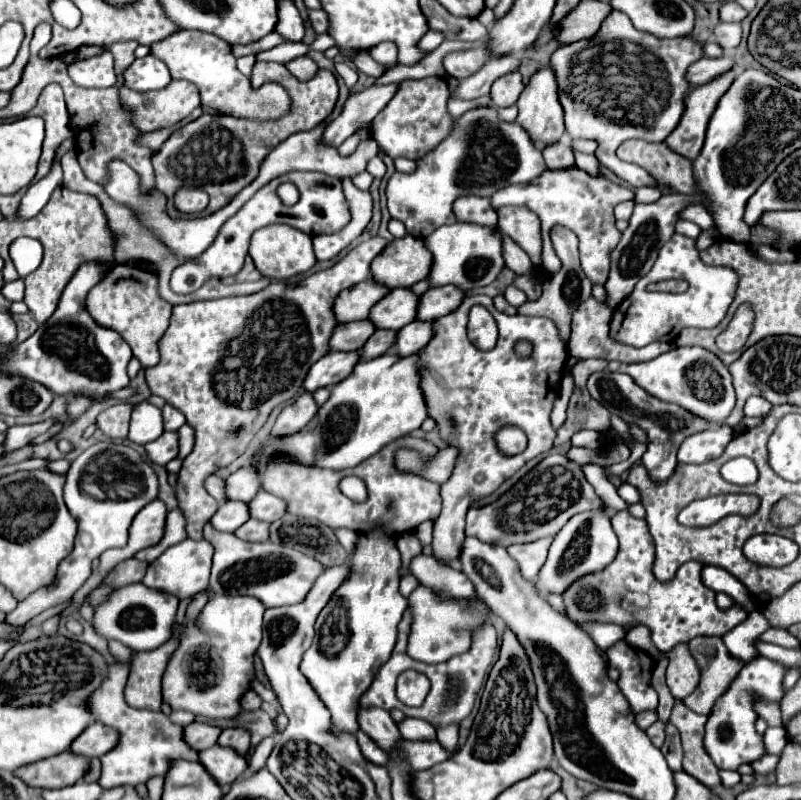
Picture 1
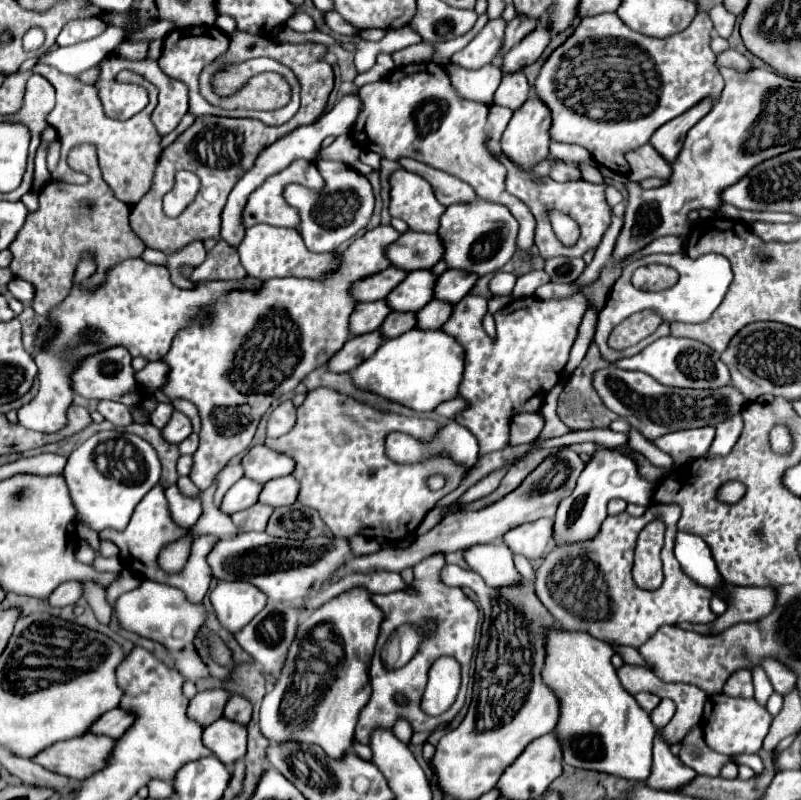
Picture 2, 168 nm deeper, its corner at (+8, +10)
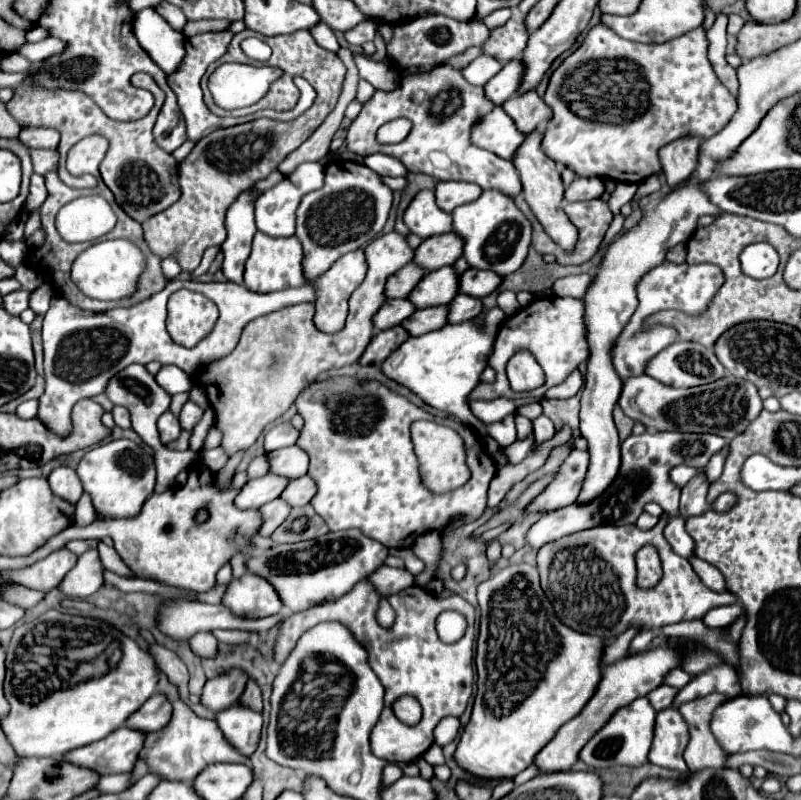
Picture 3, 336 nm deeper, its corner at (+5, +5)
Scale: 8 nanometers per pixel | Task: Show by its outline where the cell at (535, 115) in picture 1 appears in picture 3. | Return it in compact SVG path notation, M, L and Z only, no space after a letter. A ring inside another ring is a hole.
M533 131L525 137L525 143L519 147L517 157L513 159L513 165L517 167L519 175L521 175L521 183L523 183L523 195L527 205L531 207L533 215L537 217L537 221L541 223L541 227L545 229L545 233L561 247L561 249L569 249L575 245L577 241L577 229L575 225L569 221L567 213L563 211L563 181L559 175L559 167L555 165L555 161L551 161L549 157L545 157L543 149L541 149L541 131Z

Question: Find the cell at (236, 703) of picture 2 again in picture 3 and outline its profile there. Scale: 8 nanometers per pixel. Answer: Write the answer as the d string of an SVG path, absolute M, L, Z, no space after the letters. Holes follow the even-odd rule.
M247 681L247 687L245 687L245 693L241 695L239 699L243 705L255 709L255 711L261 711L263 709L263 699L261 699L261 687L255 683L255 681Z

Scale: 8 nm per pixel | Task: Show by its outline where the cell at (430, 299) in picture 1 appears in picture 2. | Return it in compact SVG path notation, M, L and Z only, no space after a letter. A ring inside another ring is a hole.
M446 270L436 280L434 298L436 300L446 300L448 304L456 304L458 300L462 300L470 292L470 288L474 286L476 280L478 280L478 276L474 276L470 272Z

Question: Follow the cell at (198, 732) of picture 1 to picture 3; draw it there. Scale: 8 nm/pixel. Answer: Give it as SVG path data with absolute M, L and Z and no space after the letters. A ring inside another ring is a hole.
M229 669L229 673L223 673L221 677L209 679L205 683L201 703L205 707L209 707L211 711L219 713L221 709L239 701L247 679L249 677L245 677L245 671L241 671L241 669Z

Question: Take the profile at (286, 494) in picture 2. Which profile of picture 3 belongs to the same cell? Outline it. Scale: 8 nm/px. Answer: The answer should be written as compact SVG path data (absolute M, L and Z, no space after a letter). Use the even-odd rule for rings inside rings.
M303 475L299 479L293 479L281 497L289 501L291 507L301 507L307 505L315 497L315 493L317 493L317 483L309 475Z

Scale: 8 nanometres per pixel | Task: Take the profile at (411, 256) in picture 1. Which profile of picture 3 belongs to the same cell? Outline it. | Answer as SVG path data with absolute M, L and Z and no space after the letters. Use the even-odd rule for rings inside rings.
M453 231L425 239L415 251L415 263L425 271L435 271L453 265L463 255L463 241Z

